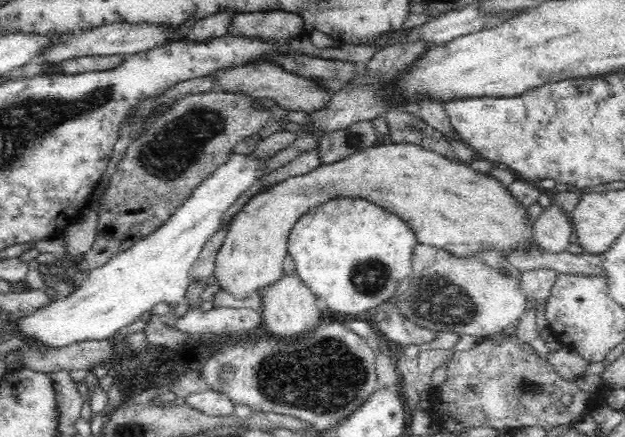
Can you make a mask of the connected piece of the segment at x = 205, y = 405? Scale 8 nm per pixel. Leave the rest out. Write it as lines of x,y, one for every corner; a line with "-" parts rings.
203,387
195,393
179,396
191,407
202,411
205,416
231,416
234,413
232,399
219,391

